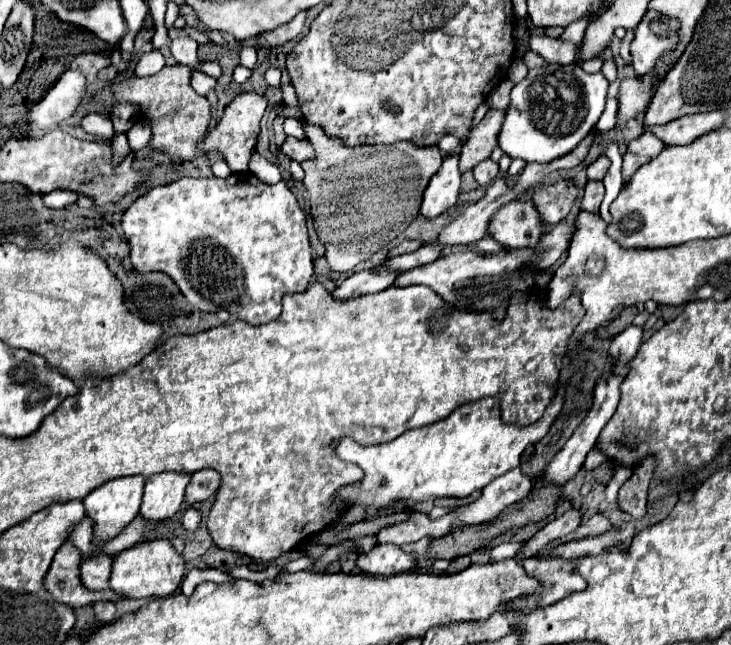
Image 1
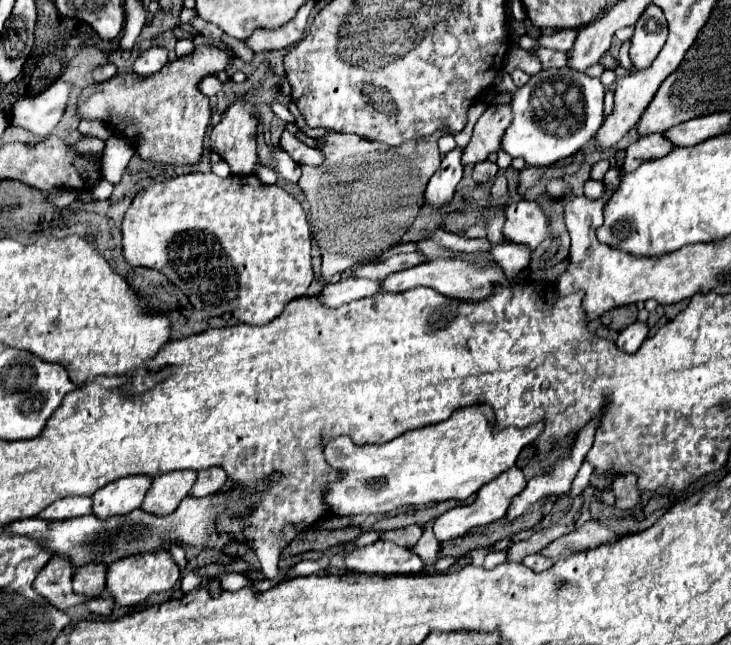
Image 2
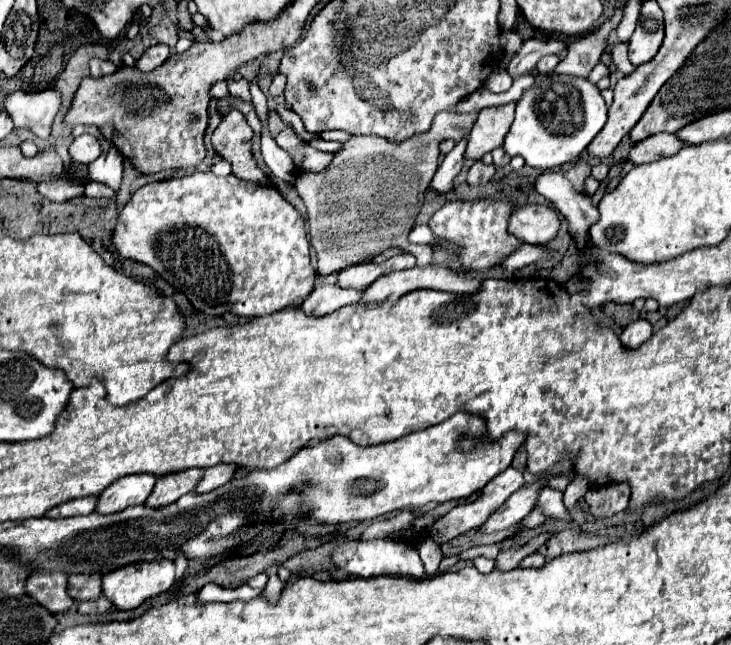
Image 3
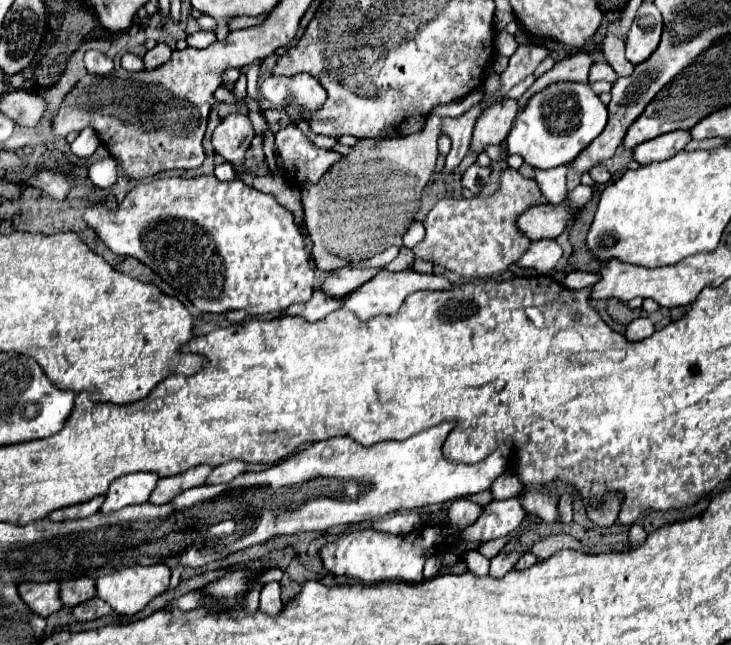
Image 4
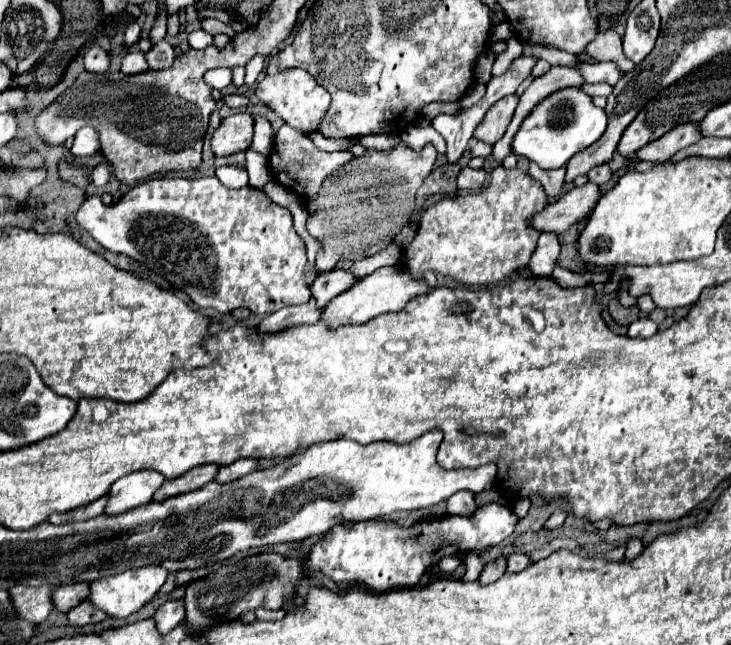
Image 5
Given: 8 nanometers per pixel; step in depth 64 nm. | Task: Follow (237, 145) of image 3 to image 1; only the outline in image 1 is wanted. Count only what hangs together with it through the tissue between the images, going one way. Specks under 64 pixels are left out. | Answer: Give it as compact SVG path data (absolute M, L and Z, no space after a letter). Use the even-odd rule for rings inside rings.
M244 92L244 94L238 94L224 110L218 126L206 136L206 142L204 142L204 148L218 148L228 166L232 168L234 174L240 174L240 172L248 172L248 162L250 162L250 156L252 156L252 148L256 146L256 138L258 138L258 130L260 130L260 120L264 116L264 110L266 110L266 98L264 96L258 96L258 94L252 94L252 92Z

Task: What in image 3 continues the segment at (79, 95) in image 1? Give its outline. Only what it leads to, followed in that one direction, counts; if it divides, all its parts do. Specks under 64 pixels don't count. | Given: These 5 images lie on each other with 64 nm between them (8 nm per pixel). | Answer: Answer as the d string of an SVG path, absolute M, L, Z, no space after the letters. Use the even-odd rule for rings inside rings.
M56 88L42 92L14 92L6 98L6 112L16 128L26 128L38 138L48 138L54 116L62 106L62 94Z

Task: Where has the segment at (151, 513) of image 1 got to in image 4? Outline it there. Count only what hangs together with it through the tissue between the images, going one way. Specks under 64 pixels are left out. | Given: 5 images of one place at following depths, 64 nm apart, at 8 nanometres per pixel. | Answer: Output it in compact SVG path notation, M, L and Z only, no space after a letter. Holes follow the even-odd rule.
M204 464L204 466L196 466L196 468L190 468L188 472L180 472L176 476L166 476L166 478L160 478L154 492L150 494L150 502L152 504L166 504L170 502L174 496L182 494L184 490L190 490L190 488L196 488L196 486L202 486L206 482L210 474L210 468Z

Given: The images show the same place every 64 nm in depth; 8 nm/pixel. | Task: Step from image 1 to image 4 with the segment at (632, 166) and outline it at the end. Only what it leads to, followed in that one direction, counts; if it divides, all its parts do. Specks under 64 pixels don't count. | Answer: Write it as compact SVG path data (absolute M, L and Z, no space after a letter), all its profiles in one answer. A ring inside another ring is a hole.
M686 130L668 132L664 136L658 136L654 140L648 140L644 144L638 144L634 148L634 160L638 164L662 162L662 160L668 160L670 156L678 154L680 150L684 150L688 142L690 142L690 134Z

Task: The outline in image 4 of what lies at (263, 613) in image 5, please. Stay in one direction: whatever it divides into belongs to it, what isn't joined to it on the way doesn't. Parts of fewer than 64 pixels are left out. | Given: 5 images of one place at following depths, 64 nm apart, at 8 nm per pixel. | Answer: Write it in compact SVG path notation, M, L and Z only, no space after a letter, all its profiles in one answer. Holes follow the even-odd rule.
M268 582L260 594L260 610L266 614L278 614L282 610L280 600L280 582Z

